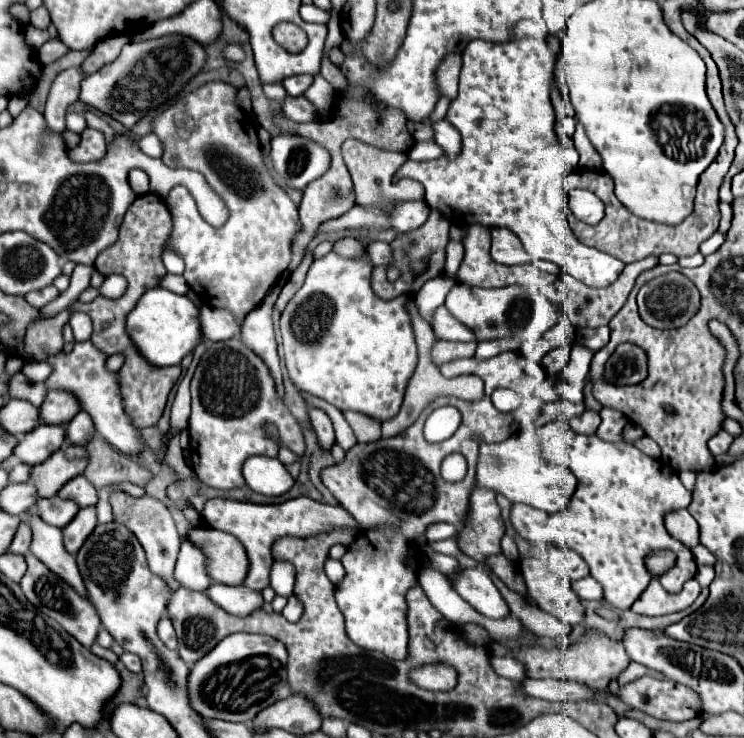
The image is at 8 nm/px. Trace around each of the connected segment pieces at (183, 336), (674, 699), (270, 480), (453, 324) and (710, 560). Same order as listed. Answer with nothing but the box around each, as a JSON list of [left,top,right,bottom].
[[126,288,200,368],[620,676,702,720],[242,456,294,496],[432,306,476,340],[692,544,716,568]]

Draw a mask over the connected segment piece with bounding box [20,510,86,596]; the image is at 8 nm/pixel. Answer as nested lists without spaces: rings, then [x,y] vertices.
[[[34,510],[20,514],[20,520],[26,522],[32,530],[30,552],[36,558],[40,558],[46,566],[50,566],[50,570],[54,570],[54,574],[58,574],[60,578],[66,578],[66,582],[70,582],[70,586],[76,586],[76,590],[82,596],[86,596],[86,588],[80,578],[76,558],[72,554],[66,554],[66,550],[62,546],[62,530],[44,524],[36,516]]]

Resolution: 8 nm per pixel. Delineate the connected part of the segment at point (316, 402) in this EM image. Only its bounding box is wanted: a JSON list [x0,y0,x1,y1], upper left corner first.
[302,394,356,452]

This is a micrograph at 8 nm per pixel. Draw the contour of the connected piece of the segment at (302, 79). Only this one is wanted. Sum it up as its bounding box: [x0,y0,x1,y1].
[282,74,314,96]

